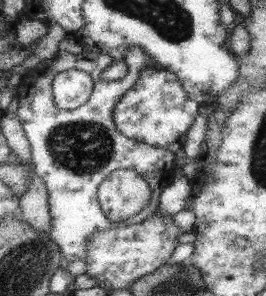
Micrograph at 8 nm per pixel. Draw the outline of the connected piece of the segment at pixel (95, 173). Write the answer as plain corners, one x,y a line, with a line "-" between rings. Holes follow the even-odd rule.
127,46
119,66
114,65
109,55
92,48
84,48
76,55
61,50
48,65
41,66
39,75
35,77
31,71
29,83
25,79
25,85
21,85
21,123
30,139
33,168
45,181
50,195
53,227
48,236
60,246
68,262
87,258
87,240
93,234
120,226
120,223
109,219
98,200
99,188
111,173
115,170
137,170
152,187
149,206
127,219
124,223
127,226
151,218
158,211
163,189
172,182
175,168
178,167
175,152
127,137
119,131
114,120
114,107
127,91
137,85
141,71
151,65
157,66
143,46
-
117,68
121,71
116,72
-
69,69
87,73
92,81
92,91
83,105
63,110
52,100
51,81
-
106,71
110,75
104,78

